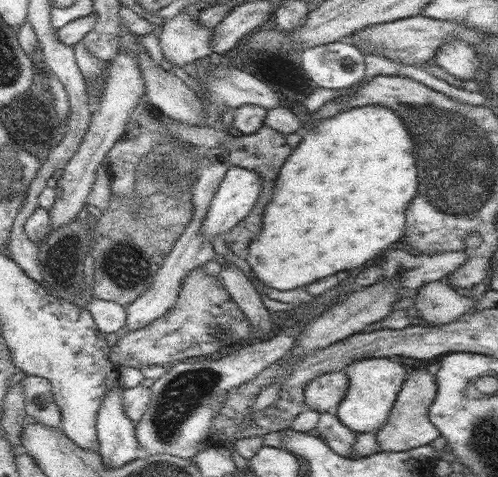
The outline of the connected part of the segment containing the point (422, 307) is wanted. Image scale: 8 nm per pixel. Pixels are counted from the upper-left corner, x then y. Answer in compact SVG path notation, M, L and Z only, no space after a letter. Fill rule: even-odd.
M440 280L426 282L418 289L414 307L428 323L450 323L471 312L476 301L476 298L463 296Z

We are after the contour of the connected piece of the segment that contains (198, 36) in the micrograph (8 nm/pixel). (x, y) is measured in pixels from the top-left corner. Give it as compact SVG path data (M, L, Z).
M181 11L174 18L165 20L158 35L164 58L178 68L188 69L194 60L202 56L214 57L210 46L212 28L198 24L198 20L186 12Z

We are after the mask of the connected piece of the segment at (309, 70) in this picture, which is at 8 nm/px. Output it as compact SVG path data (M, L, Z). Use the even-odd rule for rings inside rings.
M345 39L306 48L300 52L300 62L307 76L326 89L347 89L360 83L366 71L365 54Z

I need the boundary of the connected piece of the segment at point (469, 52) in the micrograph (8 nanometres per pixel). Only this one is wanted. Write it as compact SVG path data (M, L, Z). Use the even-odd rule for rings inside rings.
M450 40L442 48L438 48L434 62L462 82L472 80L482 63L478 59L475 47L462 40Z

